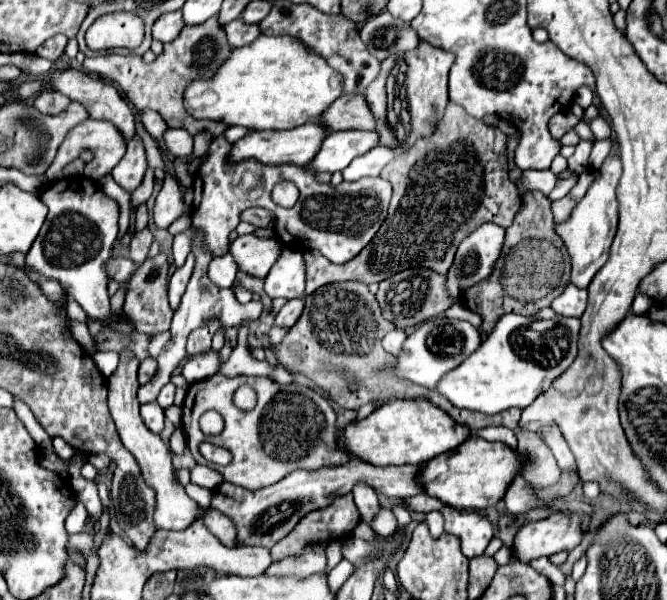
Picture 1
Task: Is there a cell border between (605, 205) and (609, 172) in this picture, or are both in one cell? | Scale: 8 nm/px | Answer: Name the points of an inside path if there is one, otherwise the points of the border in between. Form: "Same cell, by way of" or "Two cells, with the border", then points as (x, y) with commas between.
Same cell, by way of (602, 190)

